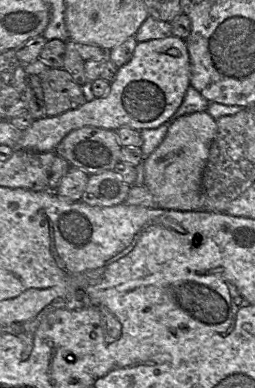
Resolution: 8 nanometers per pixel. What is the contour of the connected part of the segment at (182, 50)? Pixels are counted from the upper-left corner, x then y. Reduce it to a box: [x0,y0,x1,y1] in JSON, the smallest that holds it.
[19,35,190,152]

